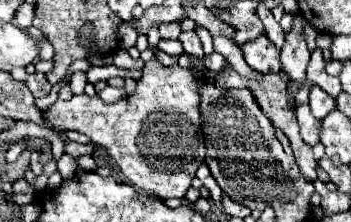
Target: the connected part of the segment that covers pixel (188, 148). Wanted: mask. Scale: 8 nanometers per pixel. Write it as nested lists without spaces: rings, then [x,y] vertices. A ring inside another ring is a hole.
[[[154,58],[146,62],[144,76],[130,96],[106,104],[98,94],[82,94],[72,96],[68,102],[58,100],[46,112],[56,128],[78,130],[86,134],[92,144],[102,146],[126,180],[140,192],[168,200],[174,196],[184,198],[198,166],[204,162],[206,146],[200,132],[198,102],[194,72],[178,64],[166,68]]]

